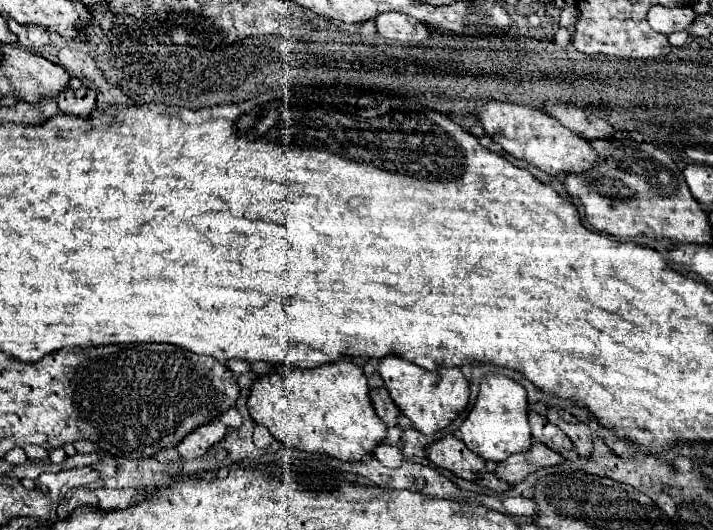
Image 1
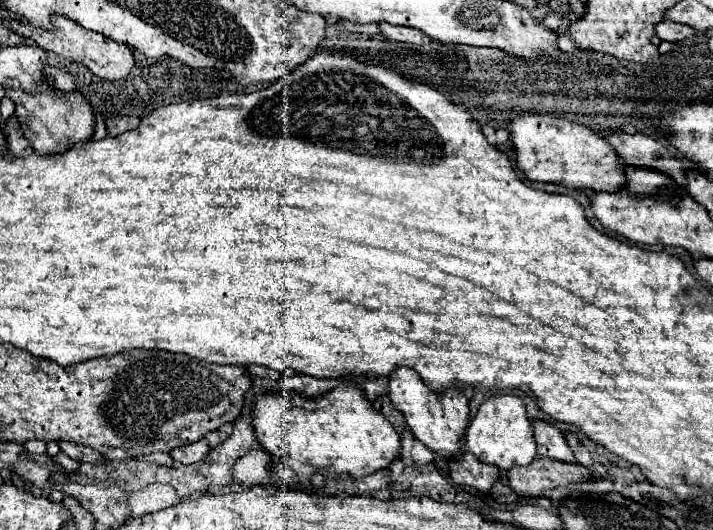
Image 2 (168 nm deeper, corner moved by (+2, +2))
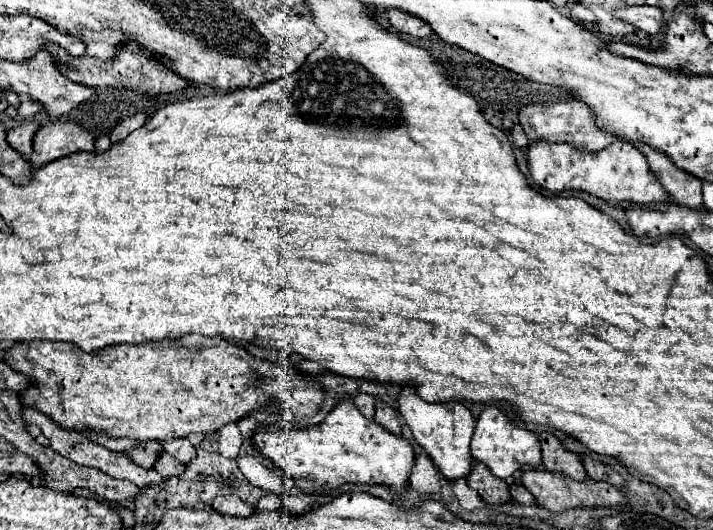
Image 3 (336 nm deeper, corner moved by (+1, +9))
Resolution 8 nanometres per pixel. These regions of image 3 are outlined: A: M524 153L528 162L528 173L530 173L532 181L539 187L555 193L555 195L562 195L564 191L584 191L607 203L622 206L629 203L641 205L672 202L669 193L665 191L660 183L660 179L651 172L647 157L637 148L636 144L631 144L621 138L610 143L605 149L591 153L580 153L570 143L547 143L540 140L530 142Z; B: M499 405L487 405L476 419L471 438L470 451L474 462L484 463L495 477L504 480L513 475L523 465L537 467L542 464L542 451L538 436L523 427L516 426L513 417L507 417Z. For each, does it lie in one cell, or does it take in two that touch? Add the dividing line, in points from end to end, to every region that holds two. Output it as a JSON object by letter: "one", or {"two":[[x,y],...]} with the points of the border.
{"A":"one","B":"one"}

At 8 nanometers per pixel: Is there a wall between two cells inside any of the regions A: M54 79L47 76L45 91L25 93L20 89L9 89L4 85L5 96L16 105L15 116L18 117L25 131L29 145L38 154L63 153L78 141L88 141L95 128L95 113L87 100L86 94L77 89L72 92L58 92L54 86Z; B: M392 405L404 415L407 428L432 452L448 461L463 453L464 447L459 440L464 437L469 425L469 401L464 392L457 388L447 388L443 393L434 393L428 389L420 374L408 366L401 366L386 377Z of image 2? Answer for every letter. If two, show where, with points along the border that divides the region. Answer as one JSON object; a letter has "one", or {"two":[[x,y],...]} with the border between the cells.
{"A":"one","B":"one"}

